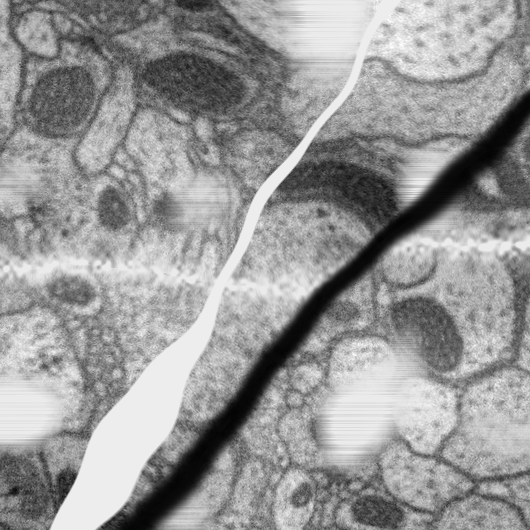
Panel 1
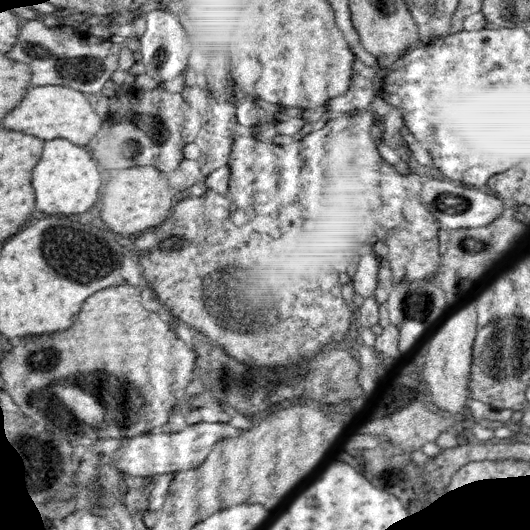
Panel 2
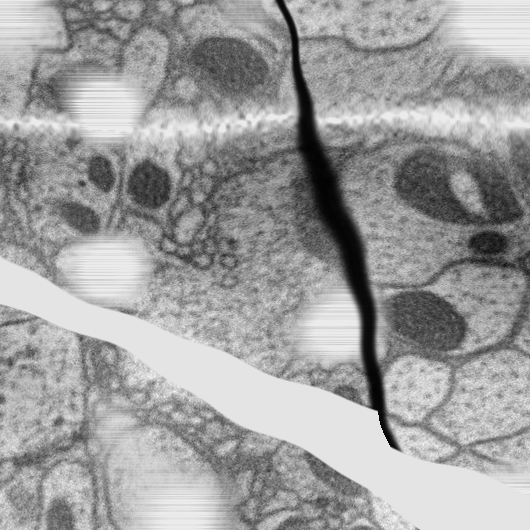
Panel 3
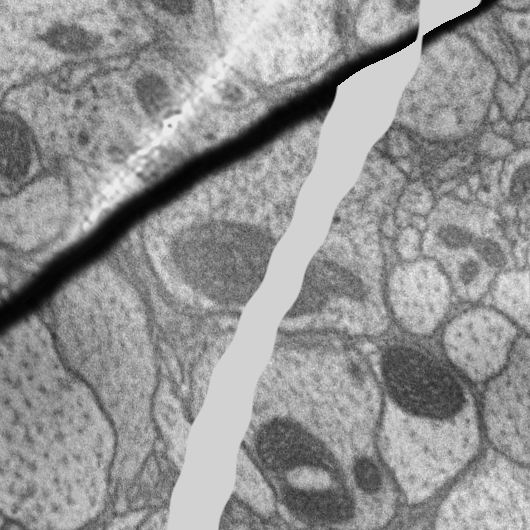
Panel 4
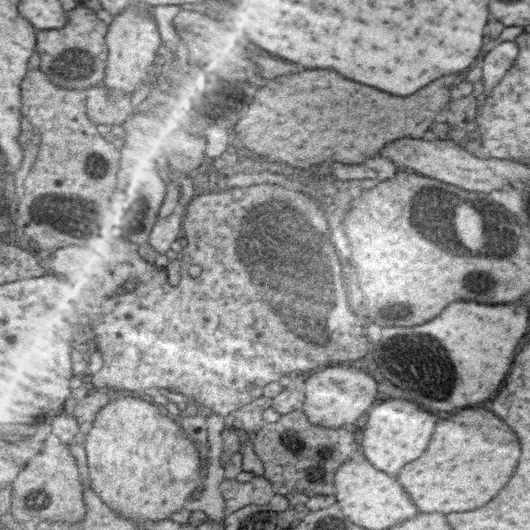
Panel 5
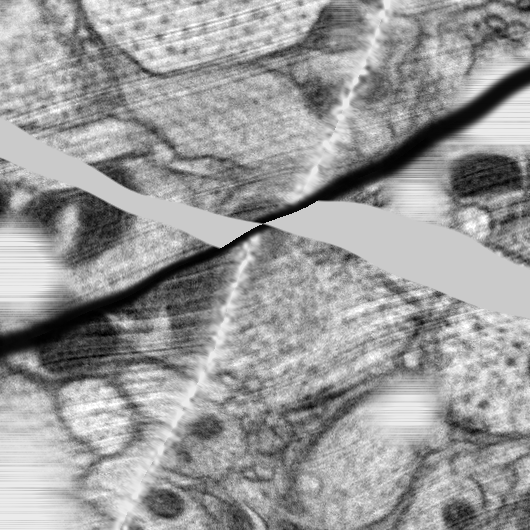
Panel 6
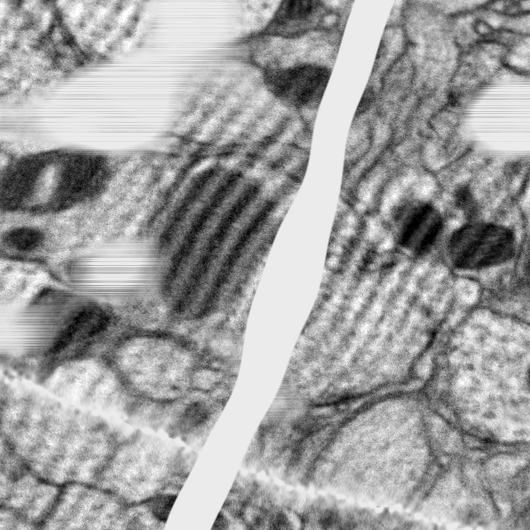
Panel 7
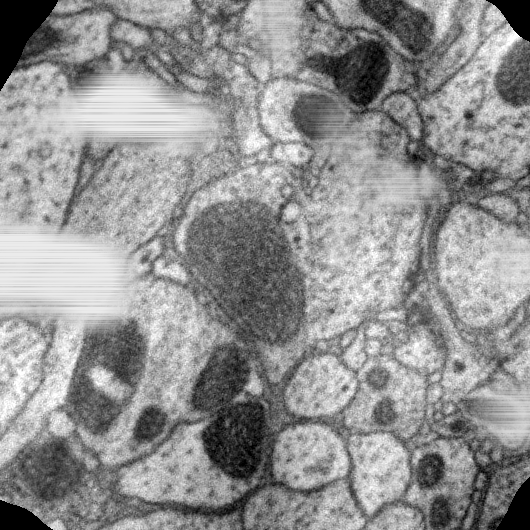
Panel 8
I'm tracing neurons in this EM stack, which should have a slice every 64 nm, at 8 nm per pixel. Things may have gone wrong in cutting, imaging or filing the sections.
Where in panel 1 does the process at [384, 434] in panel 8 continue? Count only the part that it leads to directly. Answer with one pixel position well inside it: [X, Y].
[423, 484]

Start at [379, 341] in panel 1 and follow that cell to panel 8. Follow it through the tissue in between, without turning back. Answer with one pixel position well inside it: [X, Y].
[322, 387]

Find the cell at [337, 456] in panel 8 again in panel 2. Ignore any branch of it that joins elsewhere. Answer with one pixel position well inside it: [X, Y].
[67, 180]

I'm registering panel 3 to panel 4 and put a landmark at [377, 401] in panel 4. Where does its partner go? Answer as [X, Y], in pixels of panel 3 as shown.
[417, 278]

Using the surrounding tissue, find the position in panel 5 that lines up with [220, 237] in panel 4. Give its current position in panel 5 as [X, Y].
[265, 257]

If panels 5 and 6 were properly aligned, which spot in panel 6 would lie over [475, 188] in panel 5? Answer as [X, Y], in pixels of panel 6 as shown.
[56, 187]

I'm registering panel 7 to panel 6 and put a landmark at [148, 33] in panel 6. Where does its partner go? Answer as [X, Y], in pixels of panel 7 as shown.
[120, 31]

